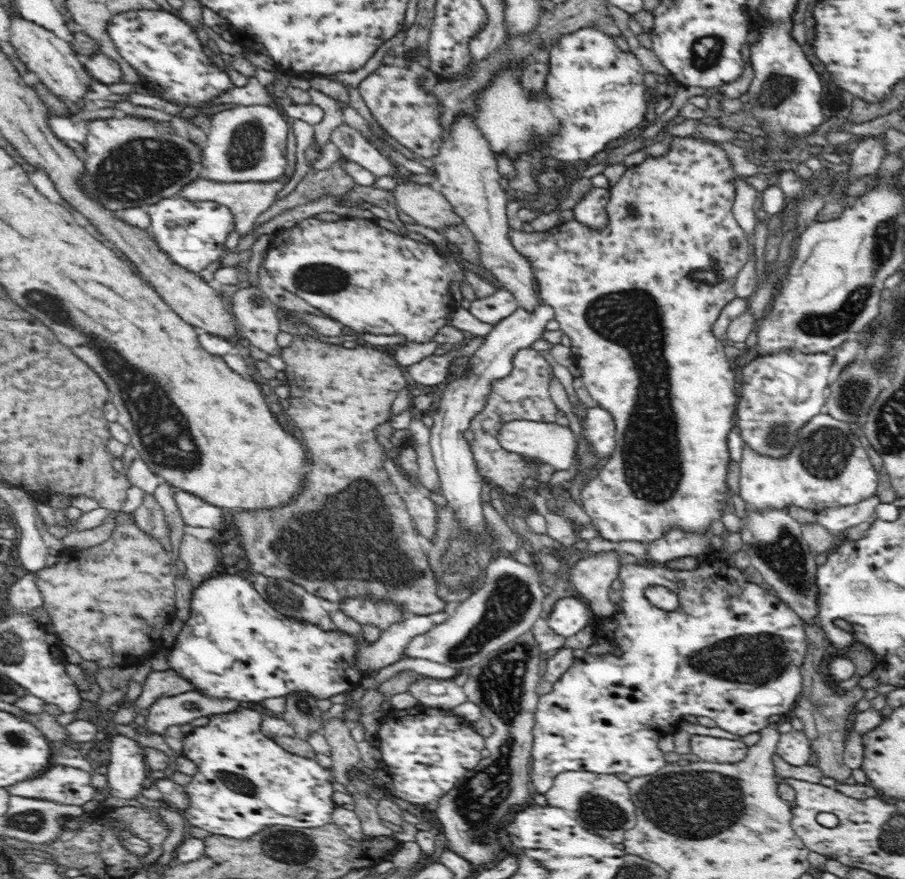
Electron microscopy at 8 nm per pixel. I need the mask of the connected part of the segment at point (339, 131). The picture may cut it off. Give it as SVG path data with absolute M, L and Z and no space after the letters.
M346 124L336 126L330 136L332 141L340 150L342 156L358 163L374 174L374 176L398 175L398 169L392 159L381 154L366 137Z

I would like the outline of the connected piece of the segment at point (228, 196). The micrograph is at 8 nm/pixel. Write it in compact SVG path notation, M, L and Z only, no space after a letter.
M203 175L194 182L186 184L178 197L186 198L190 201L214 201L228 207L233 214L234 229L240 237L244 237L252 232L256 218L275 202L276 194L282 190L286 183L278 180L272 182L214 182L206 179Z

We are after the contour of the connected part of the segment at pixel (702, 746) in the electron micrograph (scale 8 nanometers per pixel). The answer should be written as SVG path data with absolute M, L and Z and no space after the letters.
M704 735L690 736L690 753L696 756L697 760L716 763L735 763L741 761L746 756L748 746L741 739L730 740Z

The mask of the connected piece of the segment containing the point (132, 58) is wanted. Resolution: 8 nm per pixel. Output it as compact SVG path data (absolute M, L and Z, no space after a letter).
M136 10L110 18L108 35L124 61L136 70L144 88L152 88L167 101L182 108L212 107L208 100L235 88L228 74L219 69L202 51L196 31L182 17L161 10Z

